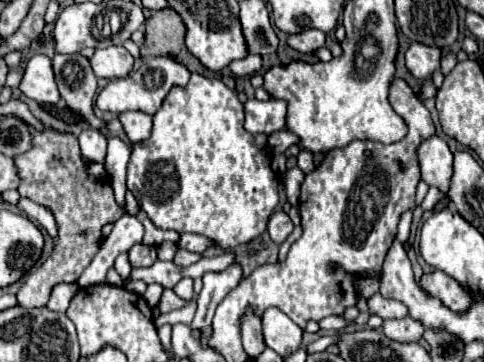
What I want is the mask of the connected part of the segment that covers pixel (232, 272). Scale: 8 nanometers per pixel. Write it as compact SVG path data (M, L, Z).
M233 262L221 272L205 272L203 274L203 290L197 296L197 314L191 322L191 328L201 332L201 344L207 346L207 338L211 336L211 318L215 314L217 304L233 290L243 278L243 268Z

